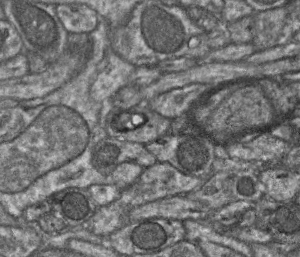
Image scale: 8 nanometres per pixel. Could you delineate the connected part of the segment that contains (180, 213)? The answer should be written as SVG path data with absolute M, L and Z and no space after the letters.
M186 195L165 197L132 209L128 215L128 222L144 219L164 218L181 222L203 220L211 216L212 211L204 204L191 200Z

